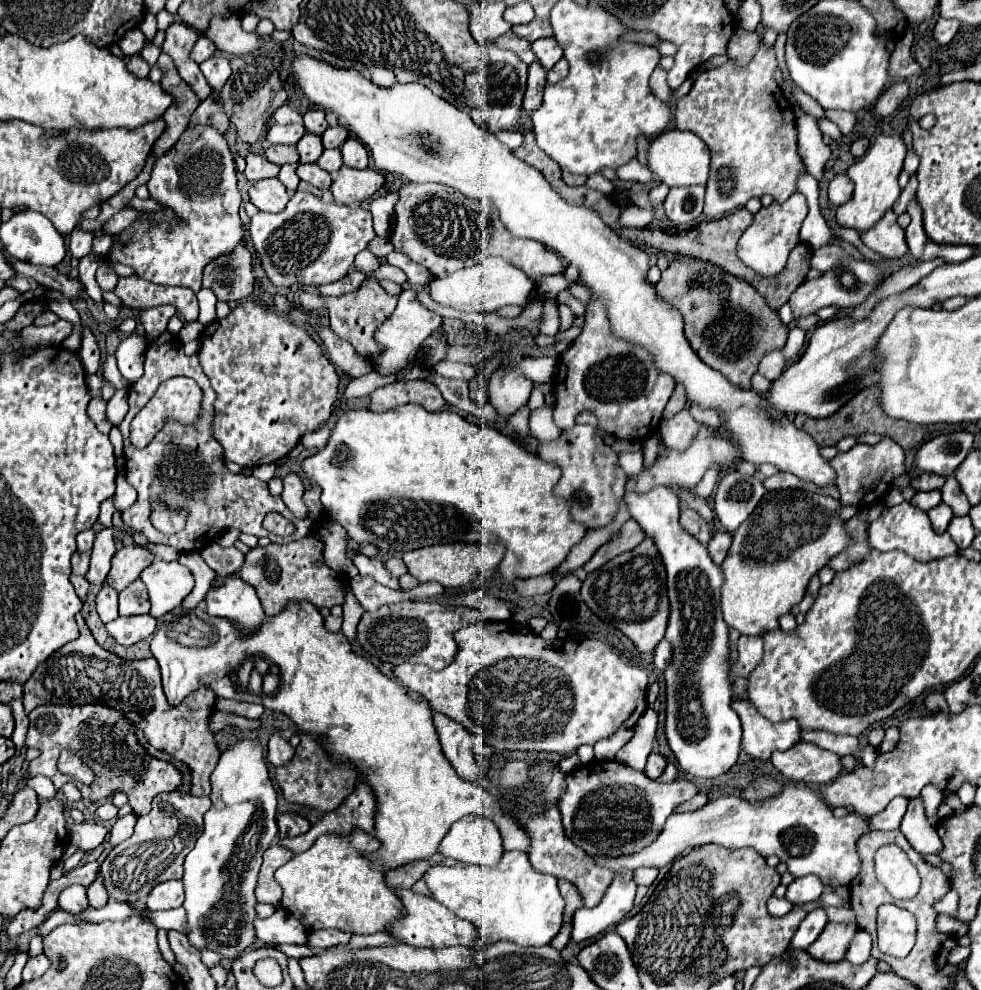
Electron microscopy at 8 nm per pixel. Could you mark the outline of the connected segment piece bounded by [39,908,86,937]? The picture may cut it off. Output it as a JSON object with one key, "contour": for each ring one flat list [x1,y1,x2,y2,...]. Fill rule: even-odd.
{"contour":[[56,908,54,911,51,912,49,917,44,921,44,923,40,925,39,933,40,935,44,935,45,937,58,925,64,923,81,924,85,922,85,920,80,919,77,915,64,911,60,908]]}

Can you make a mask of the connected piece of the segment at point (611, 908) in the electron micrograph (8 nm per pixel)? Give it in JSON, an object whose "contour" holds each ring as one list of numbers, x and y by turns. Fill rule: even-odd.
{"contour":[[618,871,614,883,608,887,600,905,592,909,578,909,572,921,572,941,580,943,600,935,602,931,618,925,632,909,636,883,632,871]]}

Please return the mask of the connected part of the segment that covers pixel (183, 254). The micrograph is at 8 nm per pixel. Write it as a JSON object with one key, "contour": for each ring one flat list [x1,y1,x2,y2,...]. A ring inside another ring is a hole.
{"contour":[[196,127,182,133,180,141,156,161,146,187,150,197,174,209,184,221,170,223,168,233,164,233,160,225,150,227,146,221,136,221,128,231,114,237,114,245,106,259,134,267,138,277,154,285,180,285,198,291,202,287,204,265,232,251,236,241,242,239,242,221,238,215,242,197,236,187,234,157,224,135,214,127]]}

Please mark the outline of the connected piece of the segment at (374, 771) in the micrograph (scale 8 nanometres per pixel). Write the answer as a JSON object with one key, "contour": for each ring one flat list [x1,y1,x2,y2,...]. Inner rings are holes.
{"contour":[[290,601,280,613,266,617,266,623,262,623,252,635,242,635,240,629,230,619,208,615,202,607,196,607,192,611,176,611,172,621,162,625,154,633,150,651,160,663,164,693,172,705,180,703,180,699,184,699,190,691,202,685,208,685,218,697,262,703,266,709,288,715,300,727,300,731,306,731,312,735,326,735,328,739,324,749,328,749,336,761,350,759,356,765,360,777,366,777,366,781,372,785,378,797,376,837,382,841,382,847,380,851,368,857,380,863,382,869,390,871,414,861,422,861,422,859,428,861,434,853,438,853,438,847,444,835,448,833,450,825,462,819,464,815,482,815,482,803,484,803,484,817,492,819,502,833,504,849,508,851,530,849,530,835,526,833,526,829,520,827,514,821,514,817,506,815,506,811,500,807,500,803,494,797,486,797,480,785,472,781,464,781,462,777,456,775,450,761,442,755,440,741,432,725,430,707,424,701,422,703,412,701,404,693,398,681,380,673,380,669,372,665,370,659,356,655,342,633,328,631,324,627,324,617,312,603],[256,655,262,655,272,665,270,671,280,677,280,683,272,695,252,695,250,691,242,691,238,679,234,679,234,673,242,665,242,661,246,657,256,657],[214,671,222,671,224,677,220,679,212,677]]}

